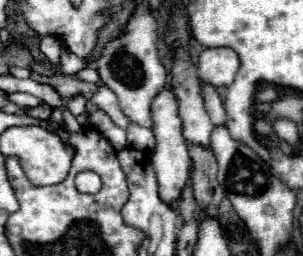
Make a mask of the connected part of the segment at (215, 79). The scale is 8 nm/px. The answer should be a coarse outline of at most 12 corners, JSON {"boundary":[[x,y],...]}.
{"boundary":[[206,48],[202,82],[230,86],[240,68],[232,48]]}

